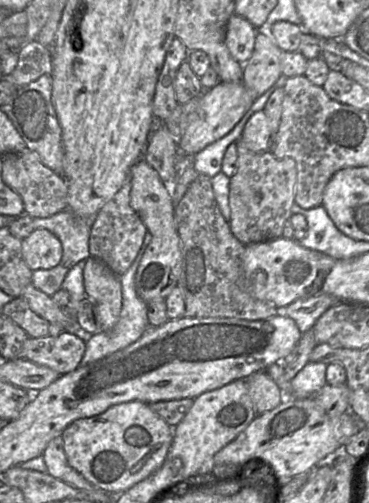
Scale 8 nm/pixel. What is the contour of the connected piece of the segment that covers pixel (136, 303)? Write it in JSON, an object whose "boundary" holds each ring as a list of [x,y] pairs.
{"boundary":[[[147,231],[135,260],[133,261],[129,269],[122,276],[119,277],[122,292],[122,308],[119,320],[111,330],[99,331],[86,340],[85,352],[80,362],[80,366],[85,366],[93,363],[120,349],[129,346],[130,344],[138,340],[144,334],[148,327],[151,327],[147,319],[146,303],[138,296],[135,288],[135,275],[143,254],[147,246],[151,242],[151,239],[152,235]]]}

